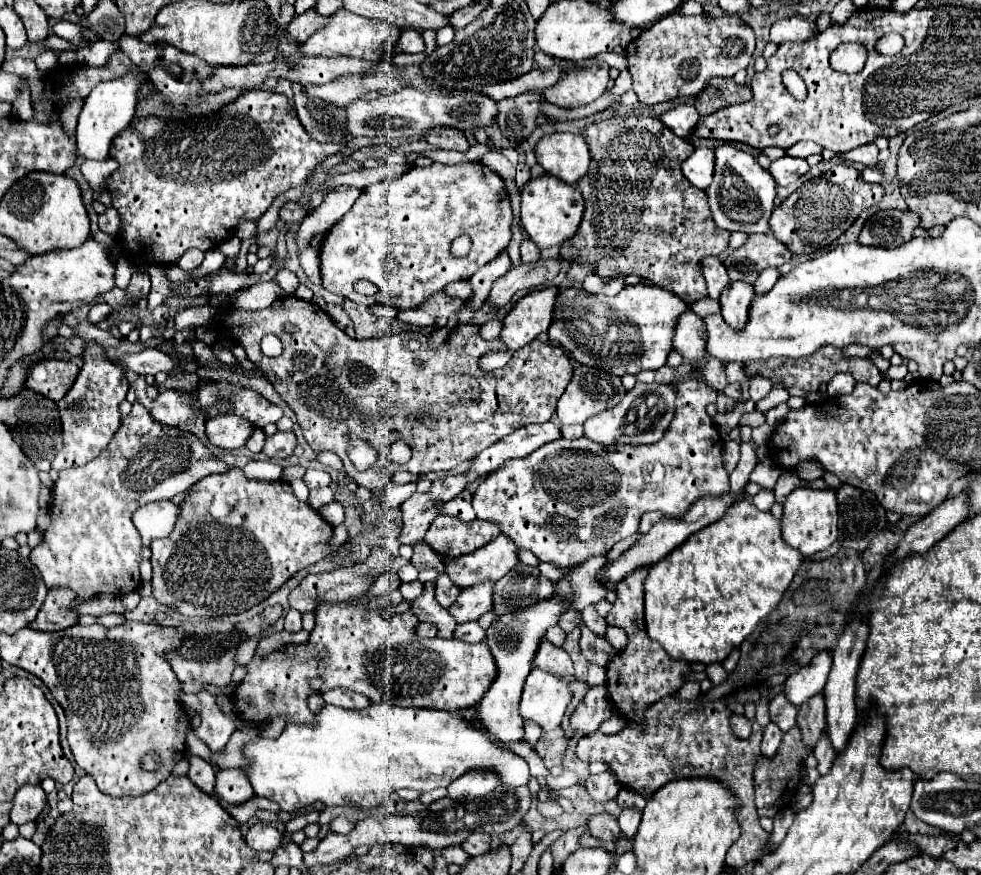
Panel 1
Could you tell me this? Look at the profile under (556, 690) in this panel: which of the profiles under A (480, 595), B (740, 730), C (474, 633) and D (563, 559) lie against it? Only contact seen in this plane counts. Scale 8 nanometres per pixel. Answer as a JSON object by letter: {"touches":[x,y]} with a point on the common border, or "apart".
{"A":"apart","B":"apart","C":"apart","D":"apart"}

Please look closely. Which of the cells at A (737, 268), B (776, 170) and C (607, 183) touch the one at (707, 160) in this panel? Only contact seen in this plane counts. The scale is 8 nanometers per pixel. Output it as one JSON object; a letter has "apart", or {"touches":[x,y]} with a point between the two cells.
{"A":"apart","B":"apart","C":{"touches":[685,176]}}

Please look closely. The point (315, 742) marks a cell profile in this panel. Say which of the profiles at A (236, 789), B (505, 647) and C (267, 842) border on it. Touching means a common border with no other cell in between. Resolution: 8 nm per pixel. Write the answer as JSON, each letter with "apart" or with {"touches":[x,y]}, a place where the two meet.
{"A":{"touches":[248,780]},"B":{"touches":[495,742]},"C":"apart"}

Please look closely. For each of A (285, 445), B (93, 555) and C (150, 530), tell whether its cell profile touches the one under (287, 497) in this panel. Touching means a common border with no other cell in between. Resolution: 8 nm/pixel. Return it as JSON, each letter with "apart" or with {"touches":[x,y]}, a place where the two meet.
{"A":"apart","B":{"touches":[206,476]},"C":{"touches":[172,529]}}

